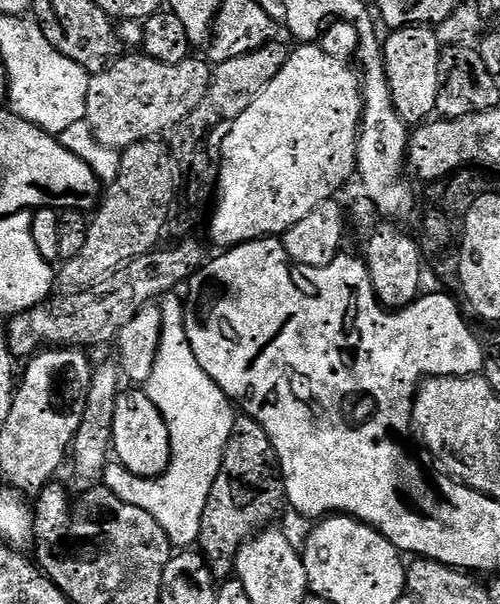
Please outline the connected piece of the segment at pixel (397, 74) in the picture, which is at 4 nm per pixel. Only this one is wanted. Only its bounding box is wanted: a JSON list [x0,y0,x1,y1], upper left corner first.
[383,25,443,127]

